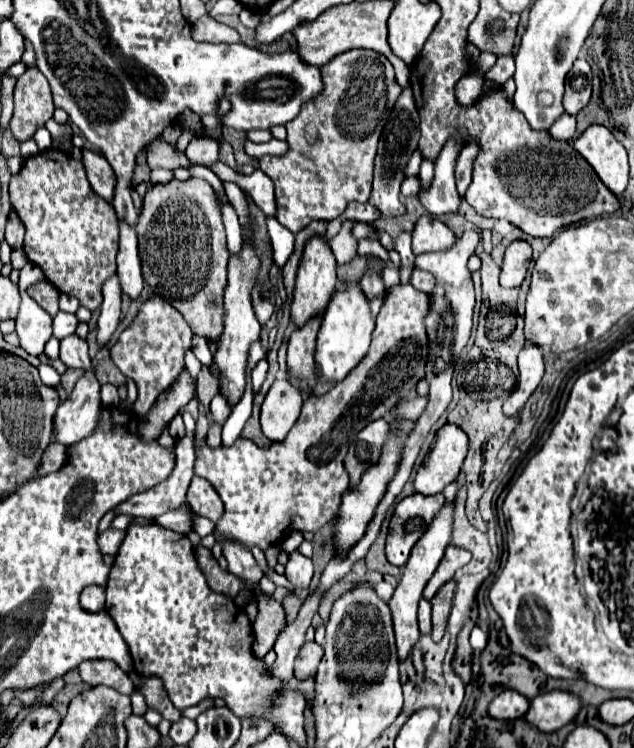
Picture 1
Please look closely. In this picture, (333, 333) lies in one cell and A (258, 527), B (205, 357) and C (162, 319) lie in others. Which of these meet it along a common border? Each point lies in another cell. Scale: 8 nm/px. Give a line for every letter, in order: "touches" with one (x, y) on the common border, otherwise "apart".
A: touches (363, 356)
B: apart
C: apart

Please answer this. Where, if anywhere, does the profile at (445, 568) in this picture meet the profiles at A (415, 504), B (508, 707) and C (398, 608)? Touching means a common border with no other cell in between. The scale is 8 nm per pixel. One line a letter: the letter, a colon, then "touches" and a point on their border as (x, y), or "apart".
A: apart
B: apart
C: touches (435, 570)

